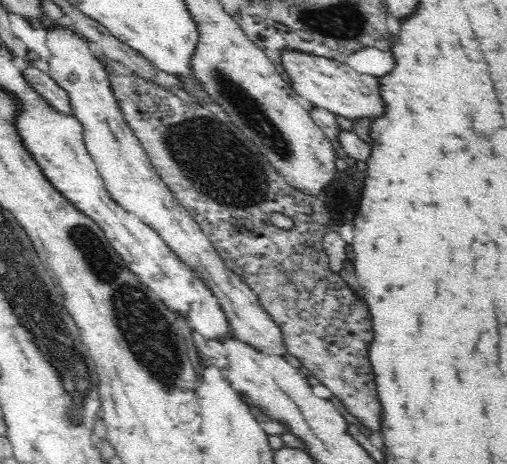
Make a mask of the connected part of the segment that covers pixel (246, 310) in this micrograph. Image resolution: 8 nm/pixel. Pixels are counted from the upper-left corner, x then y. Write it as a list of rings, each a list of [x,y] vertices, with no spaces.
[[[55,22],[47,26],[47,47],[50,49],[50,57],[44,65],[48,74],[57,82],[57,85],[67,92],[70,99],[70,114],[75,116],[84,130],[84,142],[90,156],[93,158],[105,187],[110,196],[125,211],[141,218],[149,224],[165,241],[166,244],[186,263],[190,265],[205,281],[210,290],[218,297],[224,309],[229,324],[233,327],[235,338],[246,345],[254,347],[257,351],[266,351],[266,354],[274,355],[278,359],[285,359],[291,352],[287,350],[285,336],[279,326],[274,323],[273,318],[263,309],[258,295],[231,271],[218,254],[215,246],[194,220],[194,217],[179,203],[161,177],[156,172],[149,156],[145,153],[139,138],[131,130],[122,109],[120,102],[115,97],[112,83],[110,83],[110,72],[107,64],[97,56],[91,43],[84,38],[84,35],[74,30],[74,26],[67,26]]]

